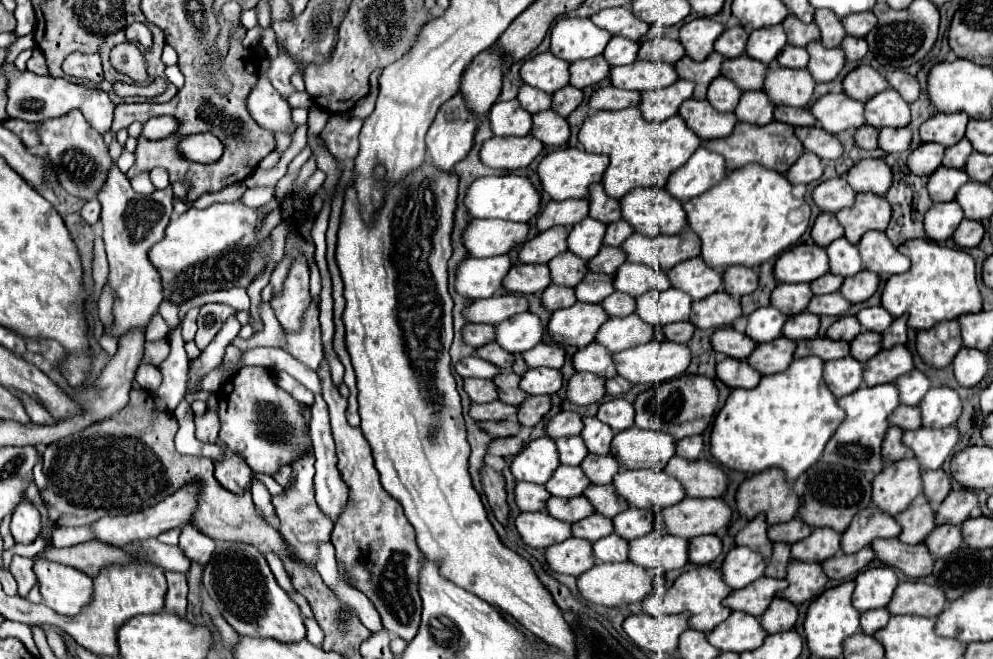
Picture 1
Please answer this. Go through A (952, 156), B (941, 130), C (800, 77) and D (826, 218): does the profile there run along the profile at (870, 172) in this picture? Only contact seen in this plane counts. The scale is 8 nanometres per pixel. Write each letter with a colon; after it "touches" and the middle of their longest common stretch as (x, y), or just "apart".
A: apart
B: apart
C: apart
D: apart

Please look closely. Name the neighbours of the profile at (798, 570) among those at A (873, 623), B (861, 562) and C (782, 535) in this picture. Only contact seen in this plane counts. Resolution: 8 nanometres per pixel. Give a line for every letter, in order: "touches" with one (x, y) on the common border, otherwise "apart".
A: apart
B: touches (824, 571)
C: apart

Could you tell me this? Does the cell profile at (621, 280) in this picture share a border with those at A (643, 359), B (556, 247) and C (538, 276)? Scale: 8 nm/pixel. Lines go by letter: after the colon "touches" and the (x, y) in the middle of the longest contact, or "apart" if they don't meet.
A: apart
B: apart
C: apart

